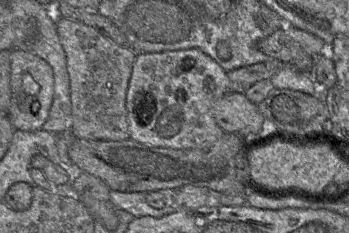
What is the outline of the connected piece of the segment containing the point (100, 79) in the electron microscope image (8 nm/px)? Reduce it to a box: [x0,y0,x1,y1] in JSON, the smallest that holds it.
[56,18,137,141]

